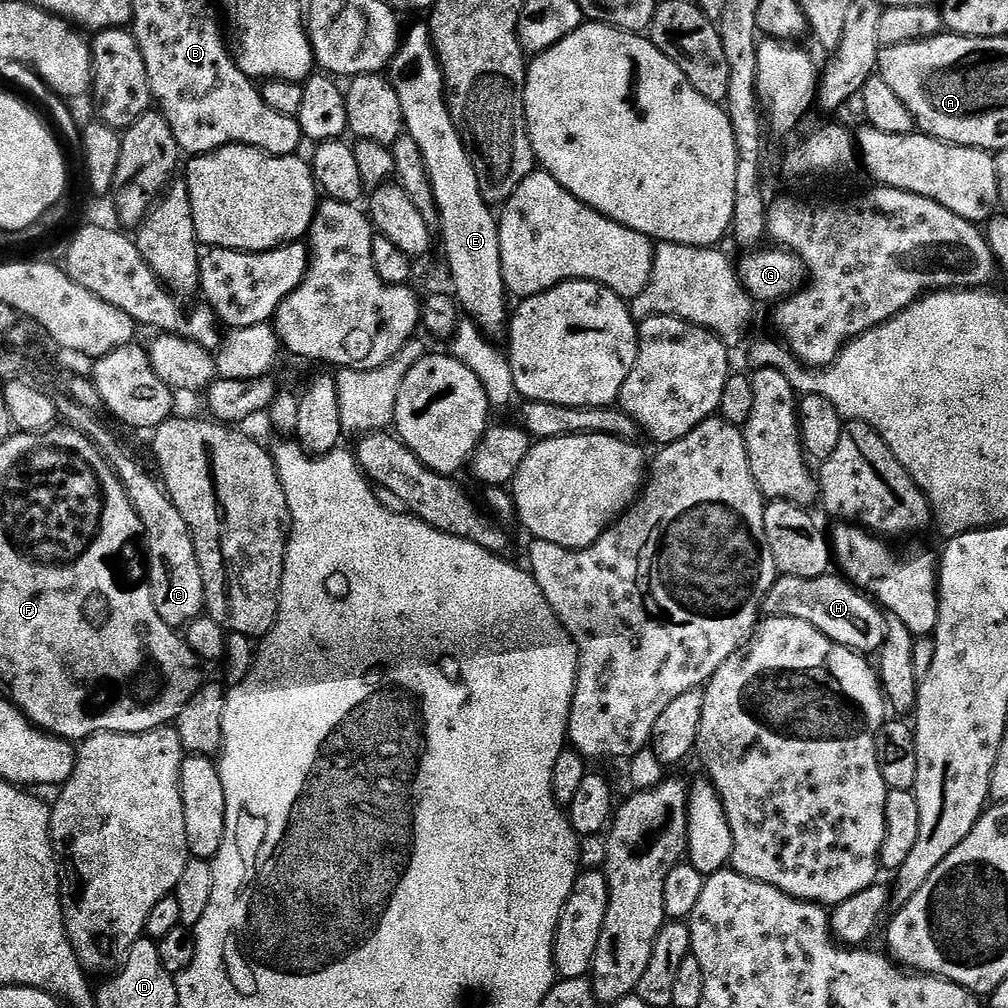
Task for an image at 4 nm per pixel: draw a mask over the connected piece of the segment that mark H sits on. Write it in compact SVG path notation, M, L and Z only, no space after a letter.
M835 574L818 578L780 576L772 583L762 608L769 617L789 616L795 620L810 622L810 626L826 634L826 638L852 649L853 652L876 654L886 638L888 620L861 589L860 592L854 585L847 584L842 577Z

